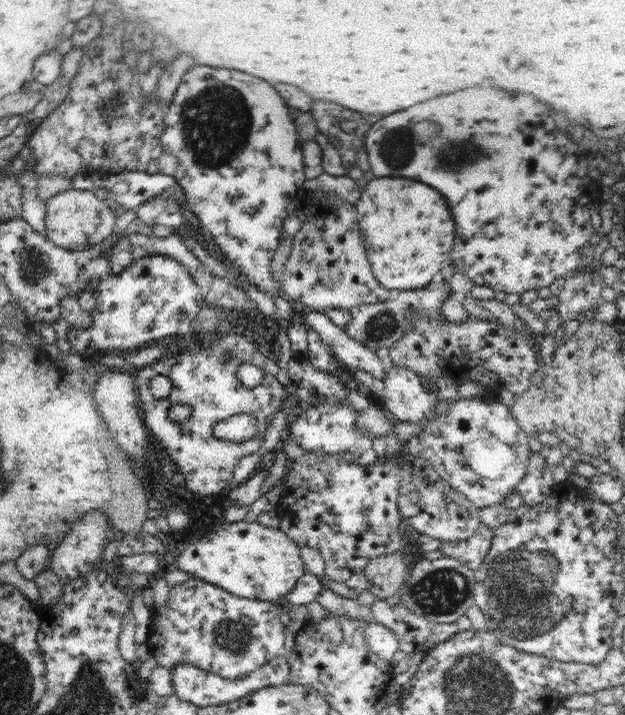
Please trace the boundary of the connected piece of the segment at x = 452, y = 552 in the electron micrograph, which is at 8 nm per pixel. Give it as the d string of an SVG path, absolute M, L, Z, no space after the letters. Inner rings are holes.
M481 523L478 530L464 541L441 541L441 551L476 570L484 562L494 538L493 528ZM464 546L464 548L456 548Z

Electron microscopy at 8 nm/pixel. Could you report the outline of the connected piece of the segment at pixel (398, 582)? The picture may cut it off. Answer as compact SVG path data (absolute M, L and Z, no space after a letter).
M398 552L372 559L362 573L366 578L368 592L371 592L376 600L382 600L399 595L410 570Z

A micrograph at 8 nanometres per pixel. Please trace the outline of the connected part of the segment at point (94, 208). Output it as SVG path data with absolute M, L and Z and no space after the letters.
M70 189L50 198L45 206L47 238L64 250L70 252L90 250L94 246L102 245L117 232L114 205L102 194Z

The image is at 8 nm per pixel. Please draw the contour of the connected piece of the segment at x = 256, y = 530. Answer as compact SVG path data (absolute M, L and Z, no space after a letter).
M256 521L218 524L206 531L195 532L175 560L176 570L191 578L209 582L240 598L278 602L304 576L304 561L296 544L279 528Z

